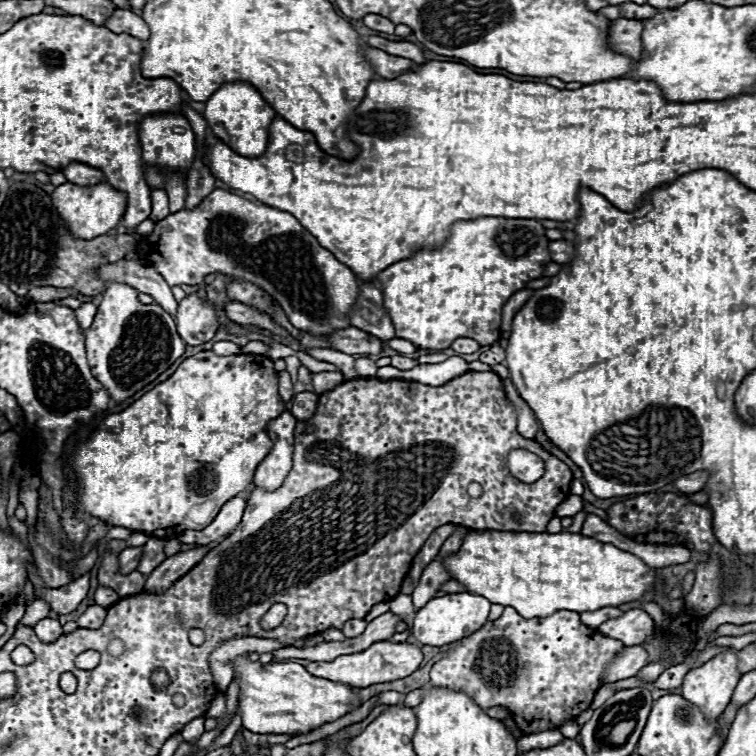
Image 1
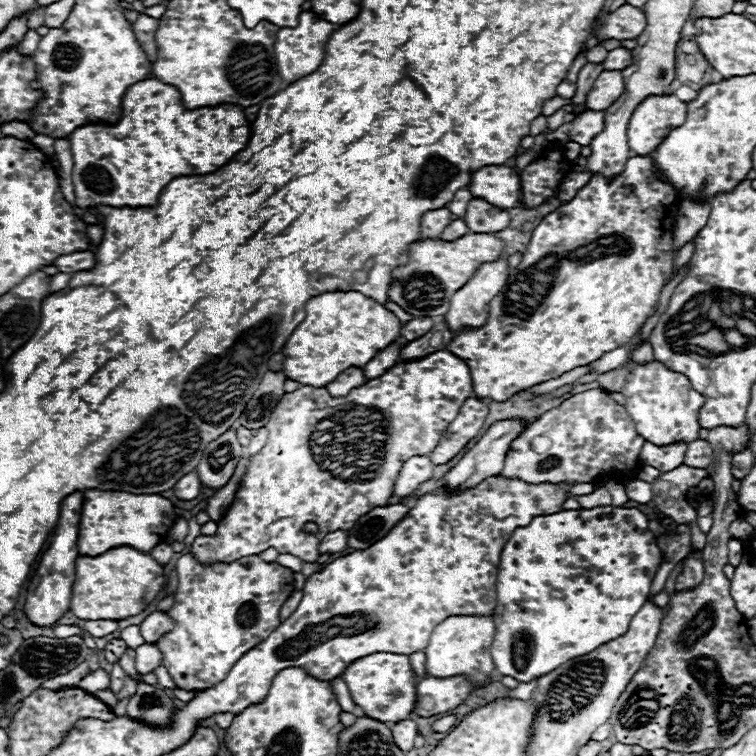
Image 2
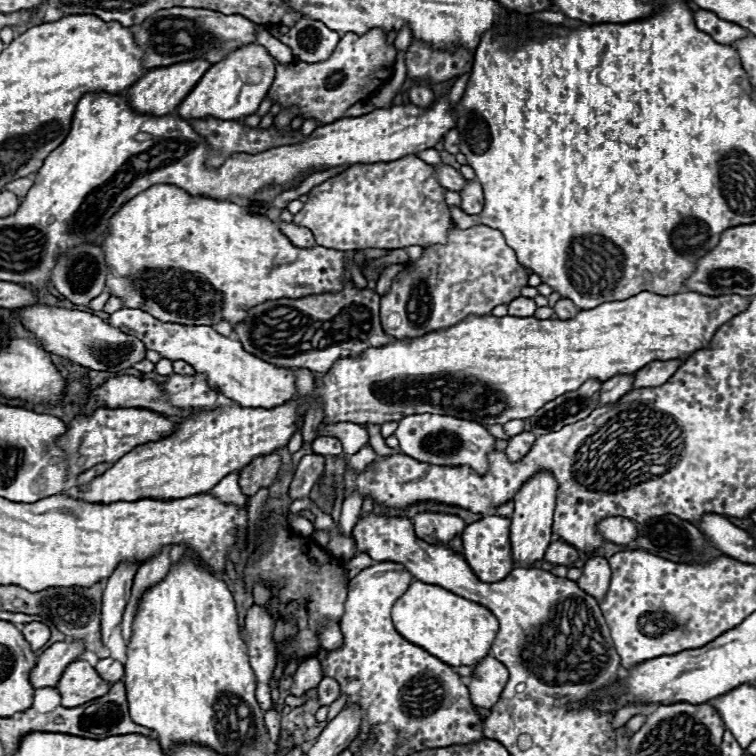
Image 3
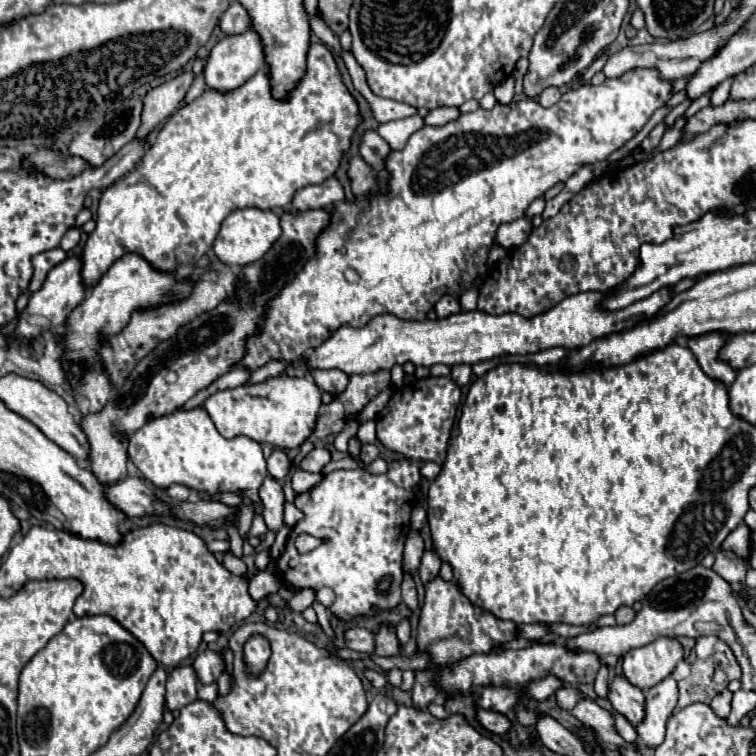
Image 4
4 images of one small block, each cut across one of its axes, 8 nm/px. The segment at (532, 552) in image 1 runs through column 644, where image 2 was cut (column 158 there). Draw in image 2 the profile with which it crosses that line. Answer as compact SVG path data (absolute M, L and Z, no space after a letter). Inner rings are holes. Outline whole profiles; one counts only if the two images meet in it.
M118 546L94 558L78 556L70 612L80 620L124 620L146 610L164 584L166 576L162 566L150 554L130 546Z

